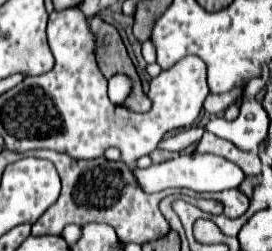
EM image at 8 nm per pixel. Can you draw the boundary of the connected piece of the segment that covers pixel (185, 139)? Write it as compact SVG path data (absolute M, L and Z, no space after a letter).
M189 128L189 130L183 130L183 132L171 136L171 138L165 138L159 148L181 152L181 150L187 150L191 144L199 142L201 134L203 134L203 128Z

